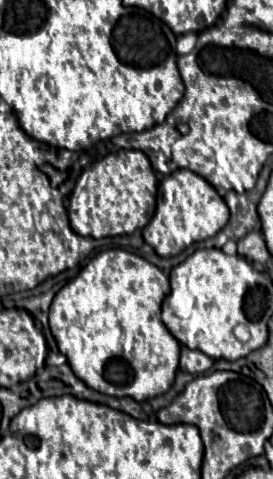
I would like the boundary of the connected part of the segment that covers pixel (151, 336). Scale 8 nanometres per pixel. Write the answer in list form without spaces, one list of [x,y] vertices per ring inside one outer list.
[[[120,248],[118,250],[104,250],[96,254],[80,270],[80,274],[54,296],[52,306],[50,306],[50,330],[52,330],[52,334],[54,334],[56,342],[58,342],[60,352],[68,358],[68,364],[70,364],[72,372],[80,380],[84,380],[90,388],[94,388],[98,392],[104,392],[104,394],[110,394],[110,396],[116,396],[116,398],[130,396],[134,400],[148,400],[148,398],[164,394],[172,386],[172,382],[174,382],[174,376],[176,376],[176,370],[178,370],[178,356],[180,356],[178,340],[168,332],[168,328],[160,320],[160,306],[162,306],[162,300],[164,300],[164,296],[168,292],[170,292],[170,284],[168,284],[168,278],[164,276],[164,272],[160,268],[156,268],[154,264],[150,264],[148,260],[144,260],[142,256],[138,256],[134,252],[128,252],[128,250],[120,250]]]

